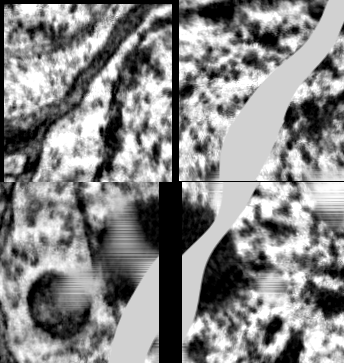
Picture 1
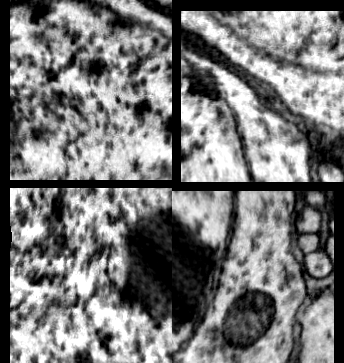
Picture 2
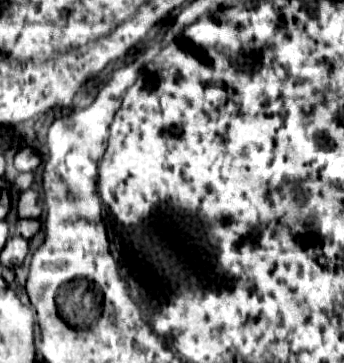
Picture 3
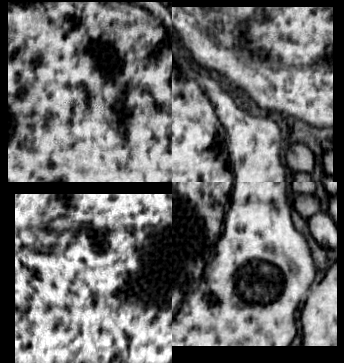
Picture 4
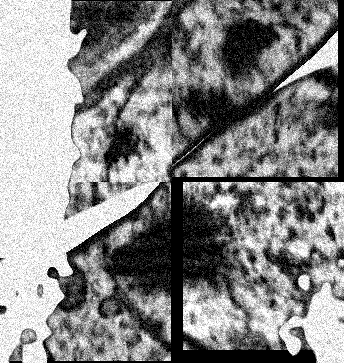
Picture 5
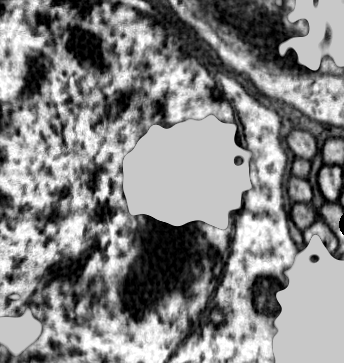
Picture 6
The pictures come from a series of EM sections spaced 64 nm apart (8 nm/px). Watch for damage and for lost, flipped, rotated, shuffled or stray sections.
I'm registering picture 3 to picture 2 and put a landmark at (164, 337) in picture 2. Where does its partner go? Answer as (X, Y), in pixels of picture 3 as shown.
(186, 319)

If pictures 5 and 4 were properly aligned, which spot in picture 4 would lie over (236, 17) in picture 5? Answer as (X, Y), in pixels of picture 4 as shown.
(109, 30)

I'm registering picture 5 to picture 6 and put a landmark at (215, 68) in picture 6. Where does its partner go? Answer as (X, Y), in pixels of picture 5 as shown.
(136, 70)

